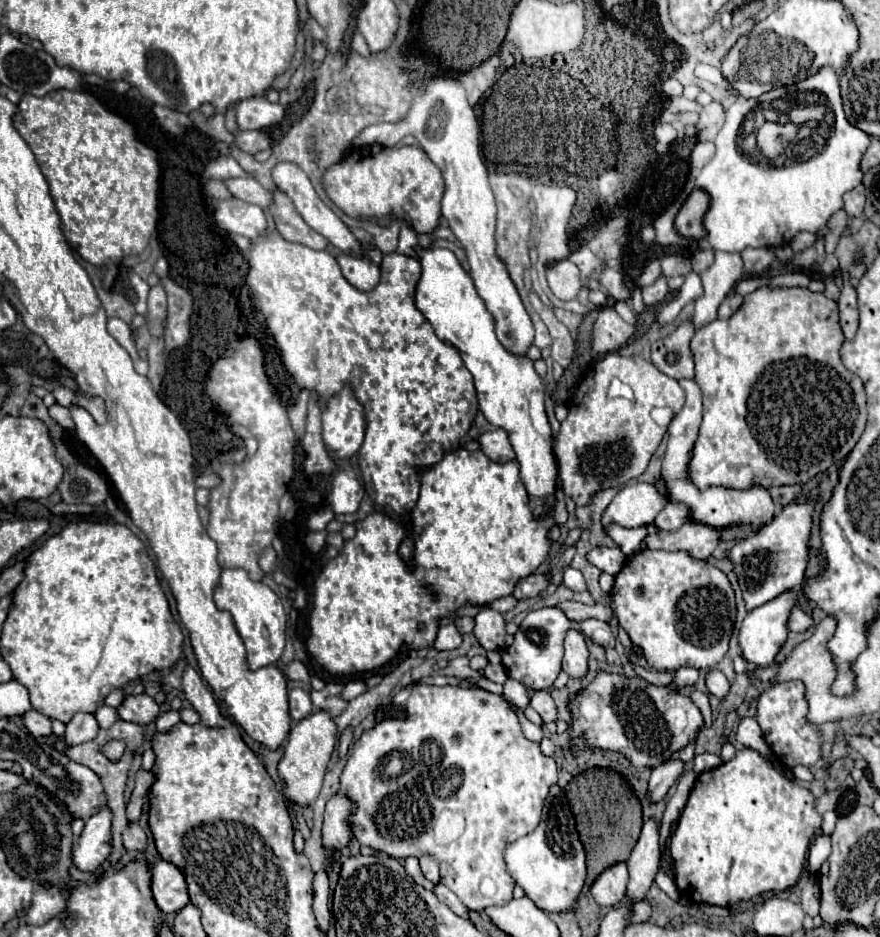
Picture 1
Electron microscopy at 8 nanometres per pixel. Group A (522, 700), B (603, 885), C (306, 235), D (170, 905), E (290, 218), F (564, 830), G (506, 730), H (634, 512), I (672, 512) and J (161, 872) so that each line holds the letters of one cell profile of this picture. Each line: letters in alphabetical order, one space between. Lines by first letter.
A
B
C E
D J
F
G
H
I

